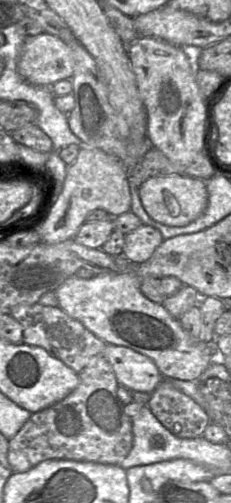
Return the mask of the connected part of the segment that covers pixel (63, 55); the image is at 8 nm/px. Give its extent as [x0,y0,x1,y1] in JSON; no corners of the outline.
[17,32,74,87]

